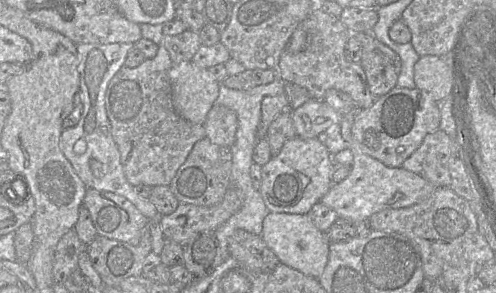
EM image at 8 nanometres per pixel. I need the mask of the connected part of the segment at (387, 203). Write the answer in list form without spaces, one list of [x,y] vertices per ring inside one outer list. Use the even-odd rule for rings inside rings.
[[[358,110],[341,114],[341,135],[353,153],[353,162],[348,176],[332,184],[320,202],[334,210],[338,218],[358,223],[384,209],[409,207],[429,197],[435,187],[416,173],[400,167],[388,167],[379,160],[365,154],[352,135],[352,125]]]

